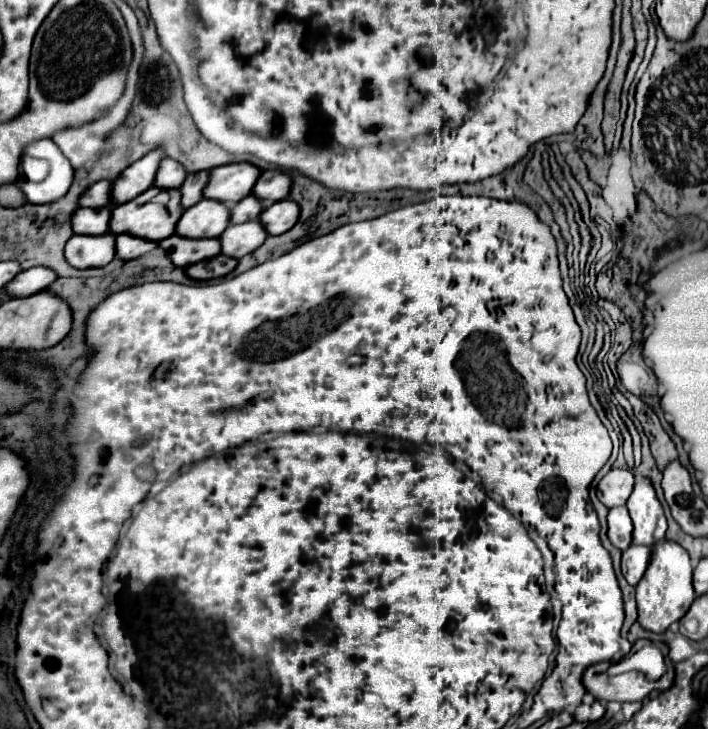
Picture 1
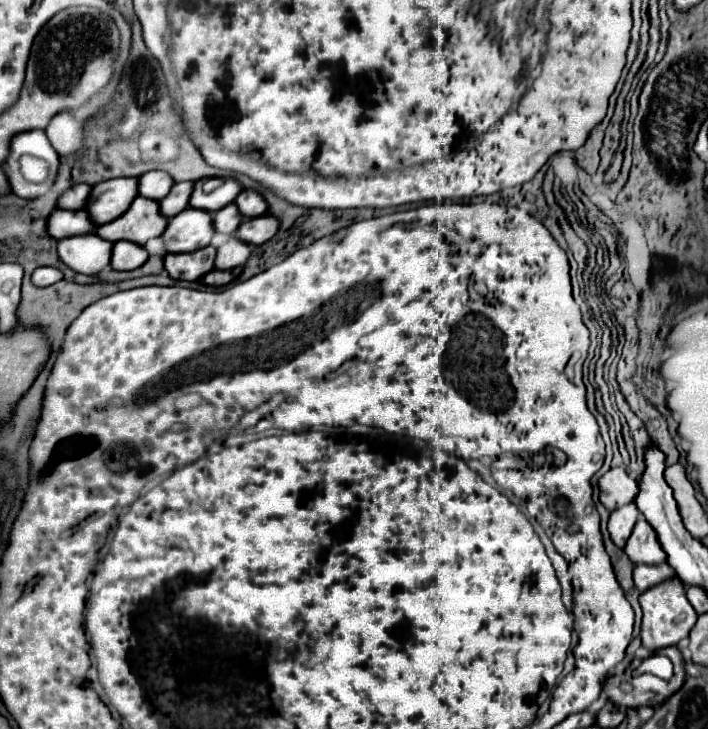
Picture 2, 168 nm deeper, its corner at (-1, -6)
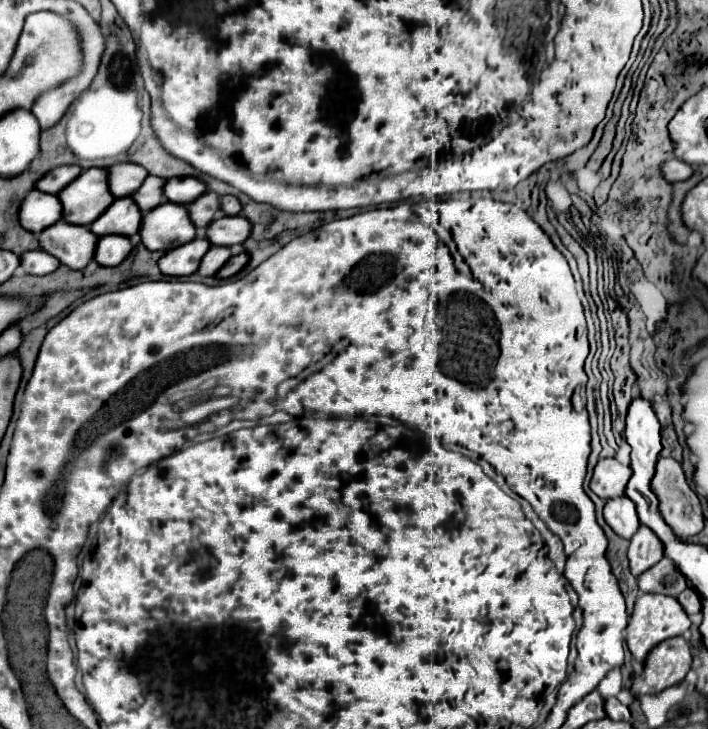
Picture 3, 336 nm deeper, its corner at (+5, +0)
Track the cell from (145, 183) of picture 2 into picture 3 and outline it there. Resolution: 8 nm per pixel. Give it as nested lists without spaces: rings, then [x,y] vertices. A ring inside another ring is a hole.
[[[118,163],[108,167],[108,181],[110,191],[114,197],[128,197],[142,185],[142,181],[148,177],[146,169],[142,169],[136,163]]]

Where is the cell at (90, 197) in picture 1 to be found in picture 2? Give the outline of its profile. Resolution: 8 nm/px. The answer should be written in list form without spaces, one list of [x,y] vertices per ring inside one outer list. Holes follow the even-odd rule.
[[[82,183],[82,185],[72,185],[70,189],[64,191],[64,195],[60,195],[58,207],[78,211],[78,209],[84,207],[84,203],[86,203],[90,191],[92,191],[92,187],[90,187],[90,185],[84,185],[84,183]]]

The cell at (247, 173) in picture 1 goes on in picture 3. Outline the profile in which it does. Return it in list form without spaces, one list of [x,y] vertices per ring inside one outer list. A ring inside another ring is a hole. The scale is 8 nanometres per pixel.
[[[174,177],[168,179],[164,185],[164,195],[168,201],[178,203],[178,205],[188,205],[190,201],[194,201],[194,197],[198,197],[198,193],[206,193],[206,183],[202,183],[196,177]]]

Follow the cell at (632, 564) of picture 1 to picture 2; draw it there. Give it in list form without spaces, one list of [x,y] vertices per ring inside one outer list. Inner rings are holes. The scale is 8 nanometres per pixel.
[[[660,563],[656,567],[636,567],[634,569],[634,583],[640,591],[656,587],[674,577],[674,571],[668,563]]]

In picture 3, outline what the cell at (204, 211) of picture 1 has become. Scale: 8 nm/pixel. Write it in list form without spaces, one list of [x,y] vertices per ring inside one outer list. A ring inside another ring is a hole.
[[[166,201],[152,209],[142,219],[140,227],[142,243],[152,251],[154,247],[178,247],[196,239],[196,229],[190,217],[186,217],[186,207]]]

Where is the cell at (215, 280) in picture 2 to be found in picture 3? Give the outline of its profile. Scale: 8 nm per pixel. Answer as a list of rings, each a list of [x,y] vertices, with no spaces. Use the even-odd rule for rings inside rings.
[[[246,253],[234,255],[234,257],[216,273],[216,277],[218,277],[218,279],[228,279],[228,277],[236,275],[236,273],[246,265],[246,261],[248,261],[248,255],[246,255]]]

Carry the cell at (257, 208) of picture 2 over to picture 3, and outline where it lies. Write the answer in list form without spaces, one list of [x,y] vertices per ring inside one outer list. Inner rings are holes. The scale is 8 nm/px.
[[[224,195],[224,197],[222,197],[222,211],[224,211],[226,215],[238,215],[238,213],[242,211],[242,205],[240,205],[238,197],[234,197],[234,195]]]

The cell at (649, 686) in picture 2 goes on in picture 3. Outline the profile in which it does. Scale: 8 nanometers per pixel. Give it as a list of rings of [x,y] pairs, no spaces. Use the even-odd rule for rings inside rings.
[[[672,637],[666,639],[662,643],[658,643],[650,653],[648,653],[648,661],[644,663],[644,669],[640,675],[632,675],[632,683],[630,683],[630,693],[634,697],[642,697],[646,693],[660,693],[666,687],[672,687],[676,683],[680,683],[686,673],[692,667],[692,653],[690,653],[690,645],[682,639],[682,637]]]

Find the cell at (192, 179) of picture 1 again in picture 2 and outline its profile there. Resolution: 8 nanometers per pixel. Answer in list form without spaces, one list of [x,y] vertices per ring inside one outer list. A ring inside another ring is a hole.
[[[174,183],[172,191],[164,197],[164,201],[160,199],[160,213],[164,217],[172,217],[178,215],[178,211],[188,207],[188,195],[192,193],[192,183]]]

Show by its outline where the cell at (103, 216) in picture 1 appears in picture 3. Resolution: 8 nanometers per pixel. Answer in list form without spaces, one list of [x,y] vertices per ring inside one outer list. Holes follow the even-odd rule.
[[[34,189],[30,197],[24,199],[20,207],[20,223],[26,225],[30,233],[40,233],[42,229],[58,223],[62,219],[62,203],[58,197]]]

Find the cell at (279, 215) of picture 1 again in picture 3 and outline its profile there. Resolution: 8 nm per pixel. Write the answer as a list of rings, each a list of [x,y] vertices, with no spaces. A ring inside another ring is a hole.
[[[234,215],[234,217],[220,217],[212,221],[208,227],[208,241],[212,245],[238,245],[244,243],[250,235],[250,221],[246,217]]]

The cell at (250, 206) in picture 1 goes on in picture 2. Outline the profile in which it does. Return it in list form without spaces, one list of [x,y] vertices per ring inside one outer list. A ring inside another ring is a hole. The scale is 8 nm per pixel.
[[[234,203],[218,209],[214,213],[214,236],[211,241],[211,245],[216,249],[221,246],[226,240],[233,236],[236,227],[240,225],[242,221],[242,215],[238,213],[238,209],[234,207]]]

